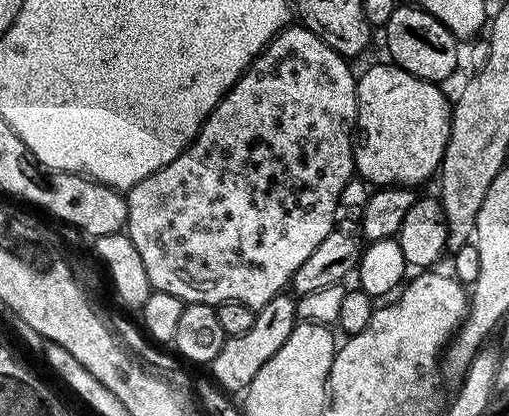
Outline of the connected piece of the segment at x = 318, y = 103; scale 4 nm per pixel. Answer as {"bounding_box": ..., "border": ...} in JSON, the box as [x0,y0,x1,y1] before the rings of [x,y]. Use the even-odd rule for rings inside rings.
{"bounding_box":[124,23,358,310],"border":[[[291,23],[271,39],[262,49],[262,54],[248,66],[246,72],[242,74],[242,78],[236,82],[232,88],[226,92],[220,99],[220,103],[210,112],[208,119],[200,127],[200,131],[194,137],[194,141],[180,155],[176,155],[176,159],[172,159],[172,163],[168,163],[164,167],[160,167],[160,171],[156,171],[152,175],[148,175],[148,179],[140,179],[140,183],[136,183],[130,189],[125,190],[126,206],[128,207],[128,215],[126,216],[126,228],[124,230],[127,237],[132,239],[132,243],[136,243],[136,251],[140,251],[140,260],[144,263],[144,271],[148,271],[148,279],[150,280],[151,290],[167,293],[168,295],[176,295],[182,302],[187,305],[195,305],[196,303],[204,303],[205,305],[213,305],[215,307],[235,301],[236,303],[244,303],[248,307],[260,310],[273,297],[281,294],[283,290],[291,284],[296,271],[303,266],[305,259],[328,235],[336,229],[334,216],[338,213],[338,204],[342,201],[342,192],[346,189],[346,184],[350,181],[350,176],[355,176],[354,167],[354,143],[352,140],[352,130],[358,123],[358,82],[356,73],[350,70],[351,62],[347,58],[341,57],[336,51],[332,51],[332,47],[328,47],[328,43],[324,43],[324,39],[320,39],[320,35],[316,35],[310,29],[301,23]]]}

